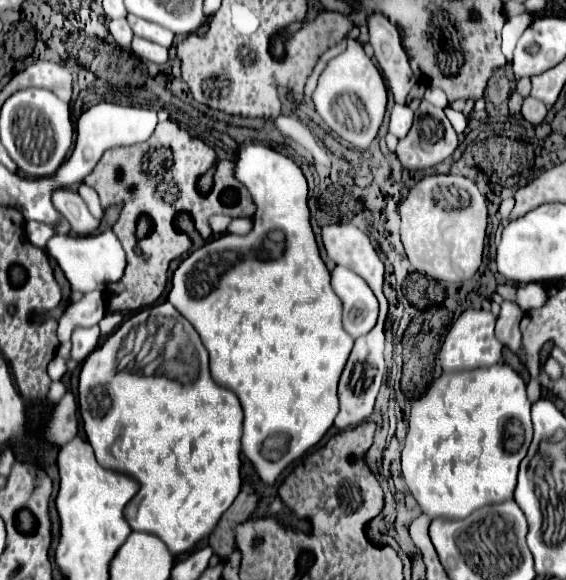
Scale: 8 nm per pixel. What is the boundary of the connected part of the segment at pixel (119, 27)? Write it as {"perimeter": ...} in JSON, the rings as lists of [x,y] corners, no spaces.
{"perimeter":[[[127,18],[111,20],[111,22],[109,22],[109,32],[113,34],[115,42],[117,42],[121,48],[125,48],[125,50],[129,50],[129,48],[131,48],[133,32],[131,32],[131,28],[129,28],[129,22],[127,22]]]}

